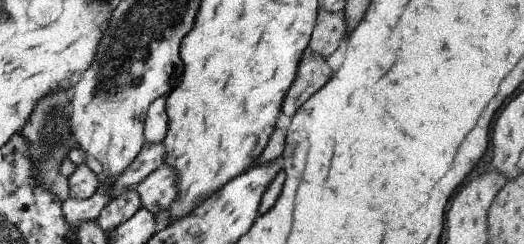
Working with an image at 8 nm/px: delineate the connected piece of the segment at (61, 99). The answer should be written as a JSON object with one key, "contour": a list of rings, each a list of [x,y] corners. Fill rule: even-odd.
{"contour":[[[57,90],[53,94],[47,94],[41,98],[31,114],[27,122],[21,127],[21,136],[27,140],[29,144],[29,160],[33,162],[35,170],[37,170],[37,176],[35,176],[35,182],[39,182],[39,186],[43,190],[49,190],[53,196],[57,196],[61,203],[69,198],[68,196],[68,177],[62,176],[59,173],[59,166],[61,161],[66,158],[68,153],[69,138],[69,117],[65,114],[65,108],[69,104],[69,98],[65,98],[64,90]]]}

